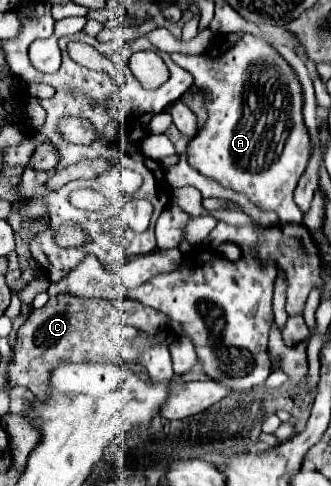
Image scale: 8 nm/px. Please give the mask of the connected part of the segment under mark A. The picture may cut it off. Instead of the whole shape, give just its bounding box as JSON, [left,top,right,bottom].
[170,32,314,224]

